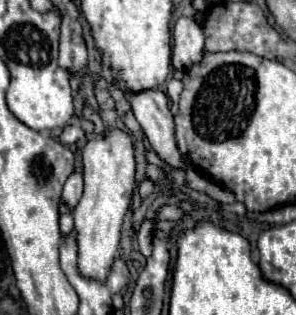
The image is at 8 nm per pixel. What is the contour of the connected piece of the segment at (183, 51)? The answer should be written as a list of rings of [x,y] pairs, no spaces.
[[[180,17],[172,31],[174,49],[172,49],[172,65],[178,71],[190,69],[204,57],[204,35],[200,25],[194,23],[192,17]]]

